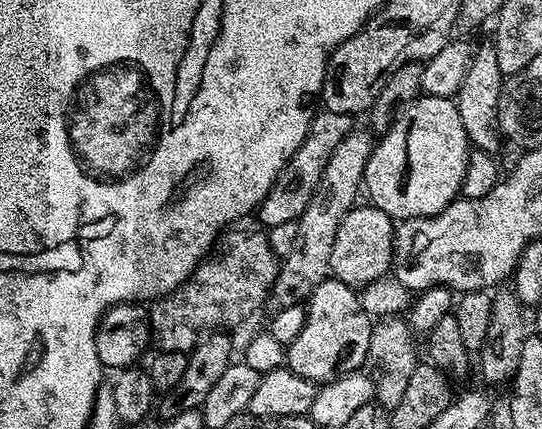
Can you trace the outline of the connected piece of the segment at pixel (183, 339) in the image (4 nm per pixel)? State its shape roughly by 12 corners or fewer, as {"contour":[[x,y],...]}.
{"contour":[[239,236],[150,305],[158,351],[245,323],[279,264]]}

